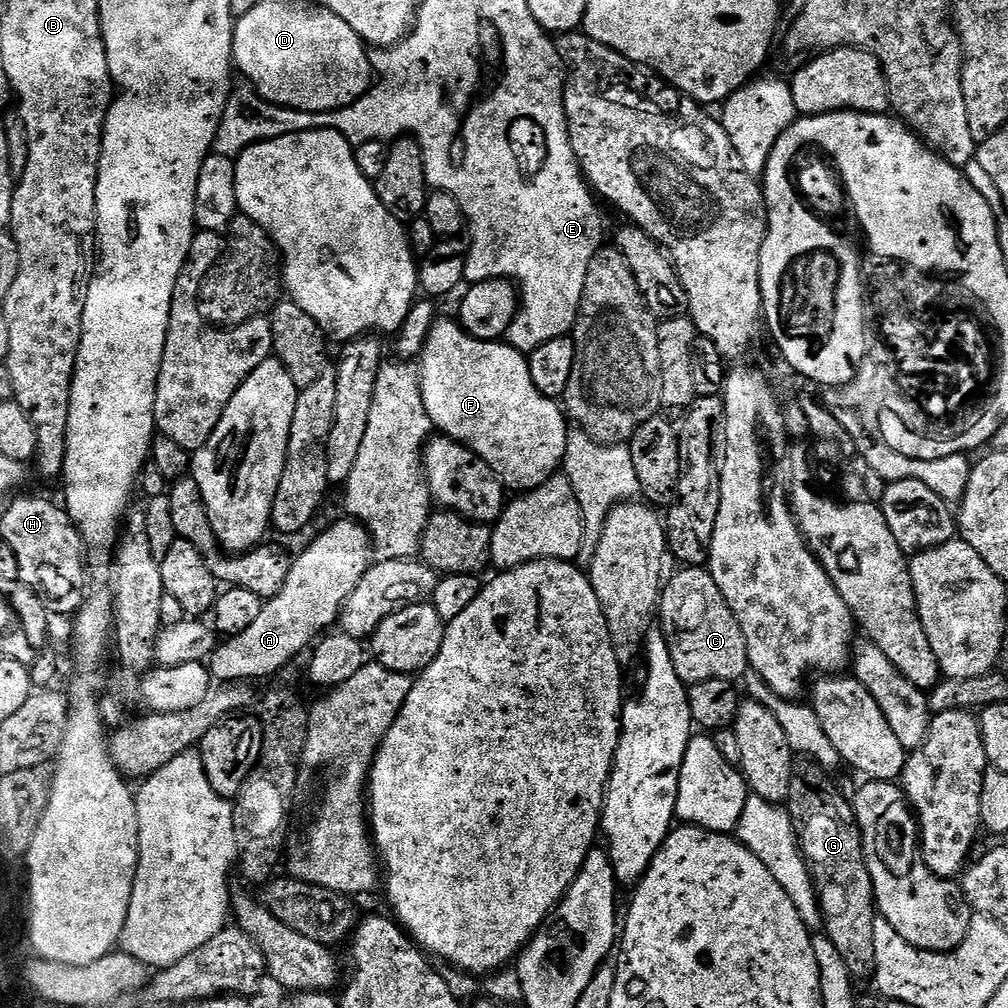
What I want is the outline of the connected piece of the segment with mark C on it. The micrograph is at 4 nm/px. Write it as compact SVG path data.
M684 566L679 570L681 572L674 573L672 577L669 575L663 585L658 605L658 620L660 616L660 624L664 627L662 636L668 642L672 665L678 674L680 683L691 686L707 680L743 681L750 668L746 638L734 614L728 609L727 602L722 598L722 590L718 590L714 578L703 567Z

